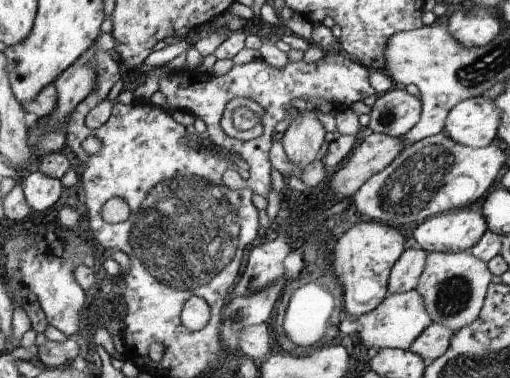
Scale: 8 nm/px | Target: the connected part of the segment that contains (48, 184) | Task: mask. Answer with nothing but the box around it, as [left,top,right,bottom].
[21,171,63,213]

